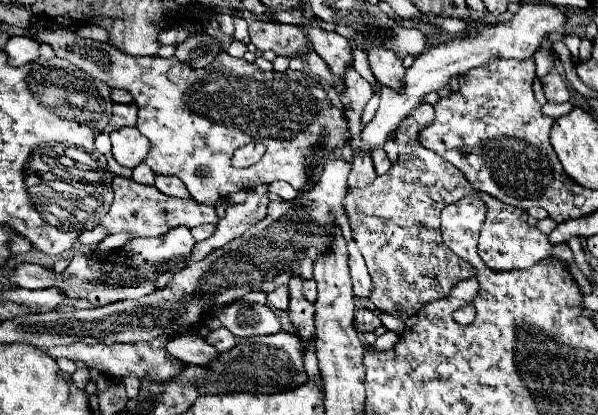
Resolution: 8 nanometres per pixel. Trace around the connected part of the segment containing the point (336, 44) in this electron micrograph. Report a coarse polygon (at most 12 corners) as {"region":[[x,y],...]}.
{"region":[[309,20],[309,42],[343,82],[353,66],[347,38],[323,32]]}

